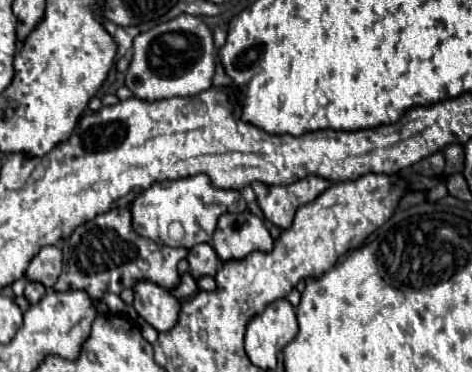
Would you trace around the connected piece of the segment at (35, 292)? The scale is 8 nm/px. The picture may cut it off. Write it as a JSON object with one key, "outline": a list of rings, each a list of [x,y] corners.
{"outline":[[[28,282],[26,284],[26,288],[24,288],[24,298],[30,302],[30,304],[36,304],[40,298],[42,298],[42,294],[46,292],[46,288],[42,286],[42,284],[36,284],[36,282]]]}

